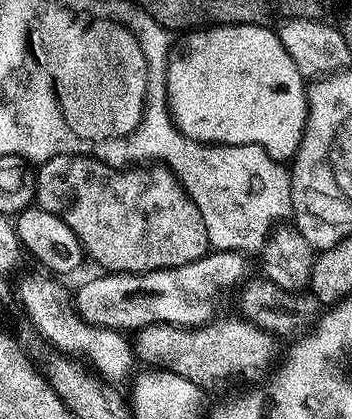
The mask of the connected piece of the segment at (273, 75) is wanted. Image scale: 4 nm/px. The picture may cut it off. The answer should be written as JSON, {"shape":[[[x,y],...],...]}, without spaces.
{"shape":[[[208,26],[184,33],[167,55],[167,107],[186,138],[217,146],[263,146],[280,160],[294,159],[307,123],[307,86],[278,33],[265,26]]]}

